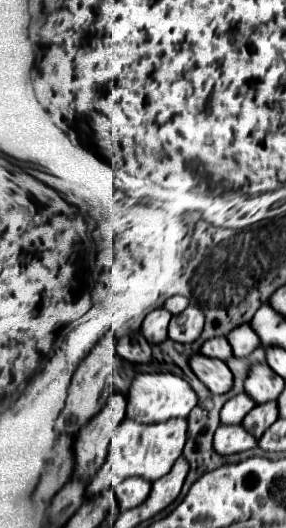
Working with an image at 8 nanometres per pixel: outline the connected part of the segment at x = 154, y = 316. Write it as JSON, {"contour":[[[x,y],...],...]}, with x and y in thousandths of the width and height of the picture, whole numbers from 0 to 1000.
{"contour":[[[552,583],[538,591],[524,591],[510,602],[503,602],[503,614],[497,614],[497,633],[503,640],[538,652],[538,648],[566,648],[587,640],[587,610],[594,610],[601,595],[580,587],[580,583]]]}

